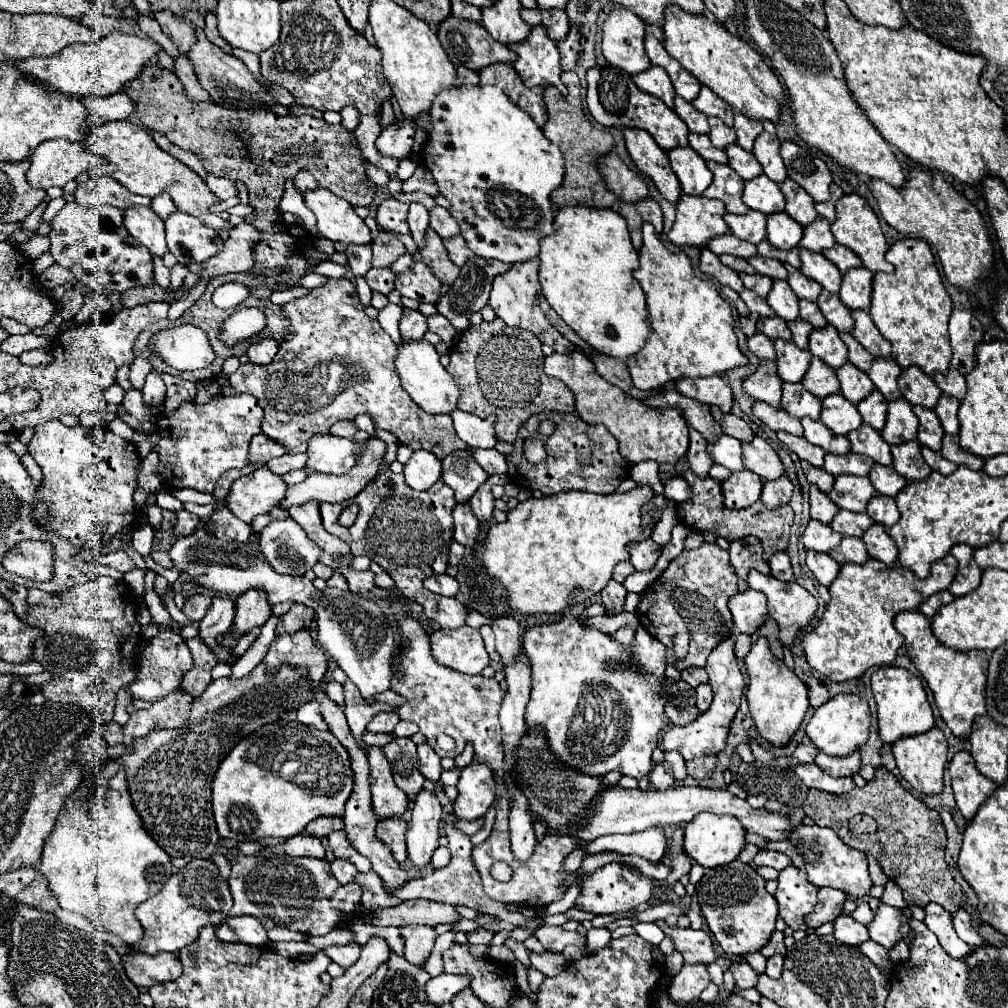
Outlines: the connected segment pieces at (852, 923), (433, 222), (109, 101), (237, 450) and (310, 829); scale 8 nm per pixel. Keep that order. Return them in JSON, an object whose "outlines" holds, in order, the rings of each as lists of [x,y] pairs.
{"outlines":[[[[841,914],[835,920],[835,932],[833,932],[833,936],[837,940],[841,940],[843,944],[847,944],[847,946],[859,946],[859,944],[863,944],[863,942],[869,940],[867,926],[859,924],[857,920],[853,920],[851,916],[845,916],[845,914]]],[[[435,206],[433,210],[429,210],[429,226],[441,236],[441,238],[451,238],[455,234],[459,234],[457,222],[453,220],[453,216],[449,216],[449,212],[441,206]]],[[[117,92],[107,98],[97,96],[83,96],[83,106],[87,108],[87,126],[95,128],[99,124],[111,122],[111,120],[125,120],[135,112],[133,100],[125,92]]],[[[249,394],[219,396],[203,406],[185,402],[173,416],[159,416],[159,474],[169,488],[195,488],[211,494],[217,478],[229,468],[249,464],[249,442],[261,433],[263,409]]],[[[321,818],[321,820],[313,820],[313,824],[307,824],[303,834],[305,836],[315,836],[315,838],[325,838],[335,830],[343,830],[343,820],[341,818]]]]}

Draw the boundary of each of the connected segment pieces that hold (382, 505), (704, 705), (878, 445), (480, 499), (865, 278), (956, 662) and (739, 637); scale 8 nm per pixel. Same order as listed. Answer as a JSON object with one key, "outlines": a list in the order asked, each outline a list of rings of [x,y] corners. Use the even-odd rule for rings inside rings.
{"outlines":[[[[381,470],[377,474],[375,482],[371,482],[359,496],[355,496],[353,502],[359,506],[359,514],[357,514],[355,524],[351,528],[343,528],[339,524],[339,512],[343,512],[351,502],[341,502],[341,504],[321,502],[319,504],[319,510],[321,510],[321,520],[323,520],[325,530],[331,532],[331,534],[335,534],[337,538],[345,540],[349,544],[353,556],[367,556],[373,562],[377,562],[395,580],[397,590],[407,600],[421,604],[423,610],[425,610],[425,614],[431,620],[437,620],[441,624],[441,628],[457,628],[457,626],[463,626],[465,624],[465,616],[467,616],[465,606],[459,600],[455,600],[455,598],[437,596],[437,594],[425,590],[425,586],[423,586],[423,580],[427,576],[443,574],[445,568],[447,568],[447,564],[449,564],[447,562],[449,560],[449,544],[453,540],[453,516],[451,516],[451,512],[457,506],[457,502],[453,500],[453,490],[443,480],[439,480],[429,490],[417,492],[417,490],[413,490],[413,488],[407,486],[407,482],[403,480],[401,474],[393,474],[391,470]],[[389,480],[395,484],[393,488],[387,486]]],[[[701,684],[701,686],[695,688],[695,692],[697,692],[697,708],[699,708],[699,712],[705,712],[711,706],[711,700],[713,700],[711,686],[709,684]]],[[[863,424],[859,430],[849,432],[847,438],[851,440],[851,448],[855,454],[865,454],[869,458],[873,458],[877,464],[883,466],[891,466],[891,450],[889,444],[881,438],[881,434],[871,428],[869,424]]],[[[491,476],[475,494],[473,494],[473,498],[469,500],[469,506],[471,506],[471,510],[473,510],[473,514],[475,514],[475,518],[477,520],[491,520],[493,518],[493,494],[491,494],[491,486],[493,484],[501,484],[501,486],[505,486],[507,484],[507,478],[505,476]]],[[[851,268],[849,272],[843,274],[843,284],[841,284],[841,292],[839,298],[841,302],[849,308],[861,308],[861,310],[869,310],[871,304],[871,282],[873,282],[873,272],[867,268]]],[[[919,610],[899,612],[895,616],[895,628],[905,638],[907,656],[917,666],[921,676],[927,680],[947,728],[957,738],[969,738],[973,720],[977,716],[987,714],[987,708],[985,708],[985,684],[987,684],[987,664],[989,664],[987,654],[981,650],[961,652],[961,650],[943,646],[931,632],[929,618],[923,616]]],[[[735,634],[735,656],[739,658],[739,662],[743,662],[745,654],[749,652],[751,648],[751,636],[745,636],[745,634]]]]}

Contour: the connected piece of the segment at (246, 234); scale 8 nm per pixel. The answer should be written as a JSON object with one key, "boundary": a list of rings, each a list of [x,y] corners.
{"boundary":[[[241,222],[229,232],[223,250],[217,258],[207,260],[203,264],[203,272],[199,278],[217,278],[231,272],[247,272],[253,266],[253,244],[259,240],[261,232],[257,232],[251,224]]]}

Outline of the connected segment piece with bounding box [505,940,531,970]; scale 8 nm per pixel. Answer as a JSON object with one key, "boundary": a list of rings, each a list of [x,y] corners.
{"boundary":[[[505,940],[505,946],[511,948],[511,952],[515,954],[517,962],[525,966],[525,970],[531,968],[531,962],[529,962],[529,950],[523,946],[523,942],[517,942],[517,940]]]}

